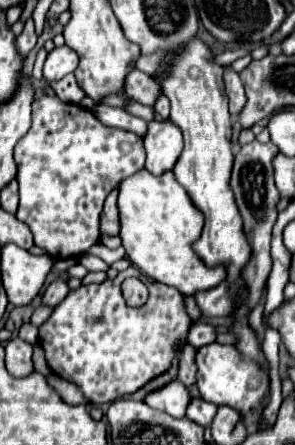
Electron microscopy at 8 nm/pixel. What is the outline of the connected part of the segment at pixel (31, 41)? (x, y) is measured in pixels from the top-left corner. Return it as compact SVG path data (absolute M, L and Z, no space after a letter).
M28 18L26 20L26 26L24 26L24 32L18 36L18 40L16 40L16 44L18 44L18 50L20 50L20 54L28 54L34 46L36 46L36 34L34 34L34 22L32 22L32 18Z

